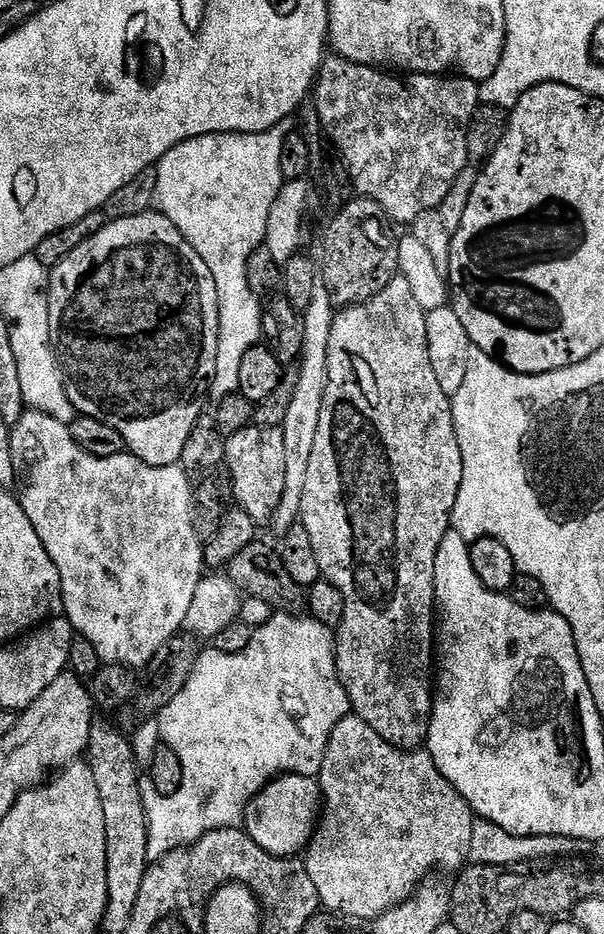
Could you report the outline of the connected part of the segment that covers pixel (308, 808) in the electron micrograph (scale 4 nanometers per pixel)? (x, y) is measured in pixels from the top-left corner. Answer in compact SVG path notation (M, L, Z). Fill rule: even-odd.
M281 774L249 802L244 810L242 828L260 847L261 853L296 858L307 849L321 815L322 793L319 783L311 776Z

